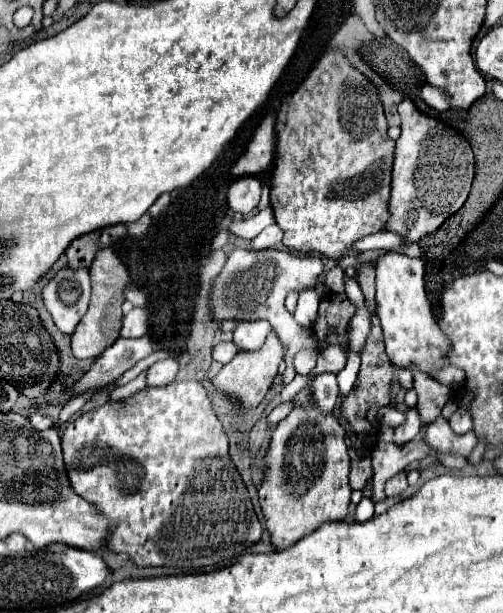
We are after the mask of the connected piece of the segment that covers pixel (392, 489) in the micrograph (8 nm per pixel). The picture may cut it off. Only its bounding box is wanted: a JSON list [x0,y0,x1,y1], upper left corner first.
[385,473,408,497]

